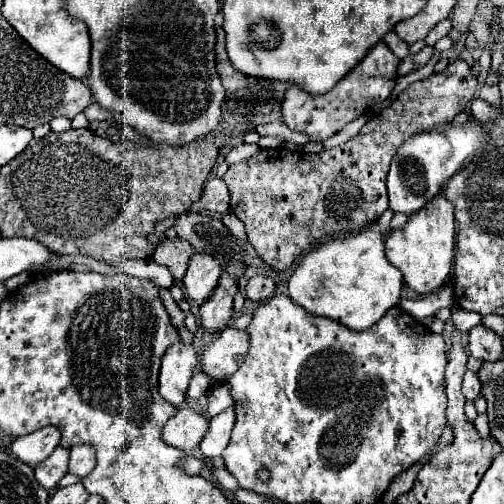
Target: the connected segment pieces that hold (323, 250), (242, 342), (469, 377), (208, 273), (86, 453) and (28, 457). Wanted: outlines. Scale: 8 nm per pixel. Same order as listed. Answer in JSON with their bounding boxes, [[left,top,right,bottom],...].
[[290,210,402,330],[200,326,248,382],[462,370,480,402],[182,252,222,304],[68,446,96,480],[10,426,60,466]]

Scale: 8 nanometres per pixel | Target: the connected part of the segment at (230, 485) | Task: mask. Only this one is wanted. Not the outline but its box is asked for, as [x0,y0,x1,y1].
[212,468,238,490]

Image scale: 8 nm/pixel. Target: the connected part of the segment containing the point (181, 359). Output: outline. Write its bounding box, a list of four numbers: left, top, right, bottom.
[158,342,198,408]

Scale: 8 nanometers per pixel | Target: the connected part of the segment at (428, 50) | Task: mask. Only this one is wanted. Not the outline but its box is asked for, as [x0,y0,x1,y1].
[412,46,434,68]

